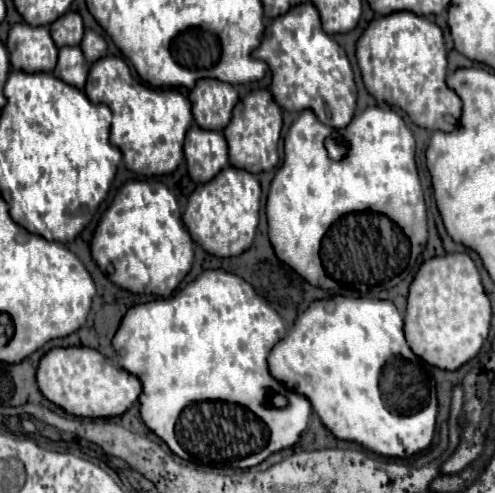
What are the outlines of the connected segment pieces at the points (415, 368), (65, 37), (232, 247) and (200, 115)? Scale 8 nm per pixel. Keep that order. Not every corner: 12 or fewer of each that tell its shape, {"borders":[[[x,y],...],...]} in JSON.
{"borders":[[[312,301],[270,351],[338,437],[426,449],[430,367],[392,301]],[[74,11],[50,25],[56,47],[80,45],[82,17]],[[228,165],[194,189],[182,219],[206,253],[254,241],[255,175]],[[200,79],[188,95],[194,121],[210,131],[230,123],[238,93]]]}

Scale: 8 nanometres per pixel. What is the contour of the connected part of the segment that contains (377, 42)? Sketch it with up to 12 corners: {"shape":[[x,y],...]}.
{"shape":[[398,11],[370,21],[356,59],[372,97],[454,131],[442,29]]}

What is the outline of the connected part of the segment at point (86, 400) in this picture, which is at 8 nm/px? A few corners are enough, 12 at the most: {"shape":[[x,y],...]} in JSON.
{"shape":[[92,347],[38,363],[46,399],[76,417],[122,415],[140,381]]}

